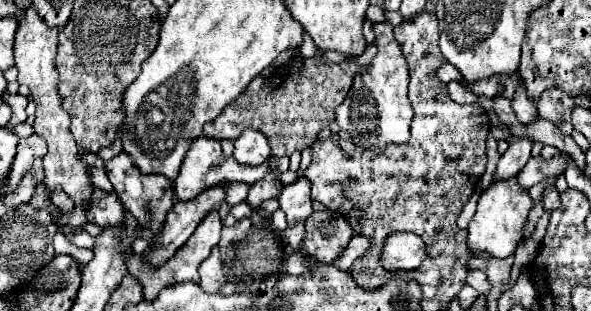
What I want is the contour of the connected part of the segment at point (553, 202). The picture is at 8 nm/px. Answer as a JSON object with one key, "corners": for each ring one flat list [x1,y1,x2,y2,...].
{"corners":[[547,187,547,191,543,191,543,205,545,205,545,209,549,209,549,211,561,207,559,191,557,191,555,187]]}

